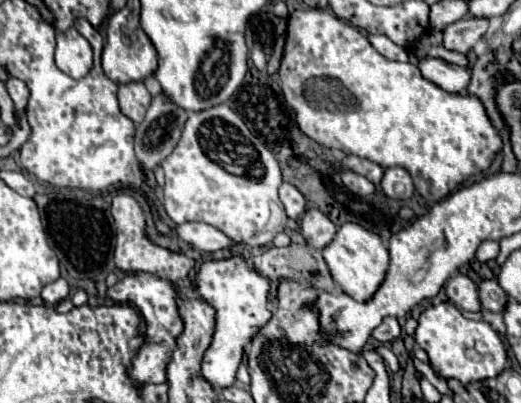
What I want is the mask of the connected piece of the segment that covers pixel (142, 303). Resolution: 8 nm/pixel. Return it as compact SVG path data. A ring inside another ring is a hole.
M127 274L115 286L111 286L107 294L115 302L127 302L131 306L137 306L137 310L141 312L141 316L147 322L145 346L139 350L137 358L133 360L133 370L131 370L133 380L139 382L139 384L143 384L143 382L153 382L153 384L163 382L167 378L165 368L167 368L167 362L171 360L171 352L175 348L175 338L183 330L183 324L181 324L179 314L177 314L173 284L169 280L161 280L161 278L151 276L151 274Z

